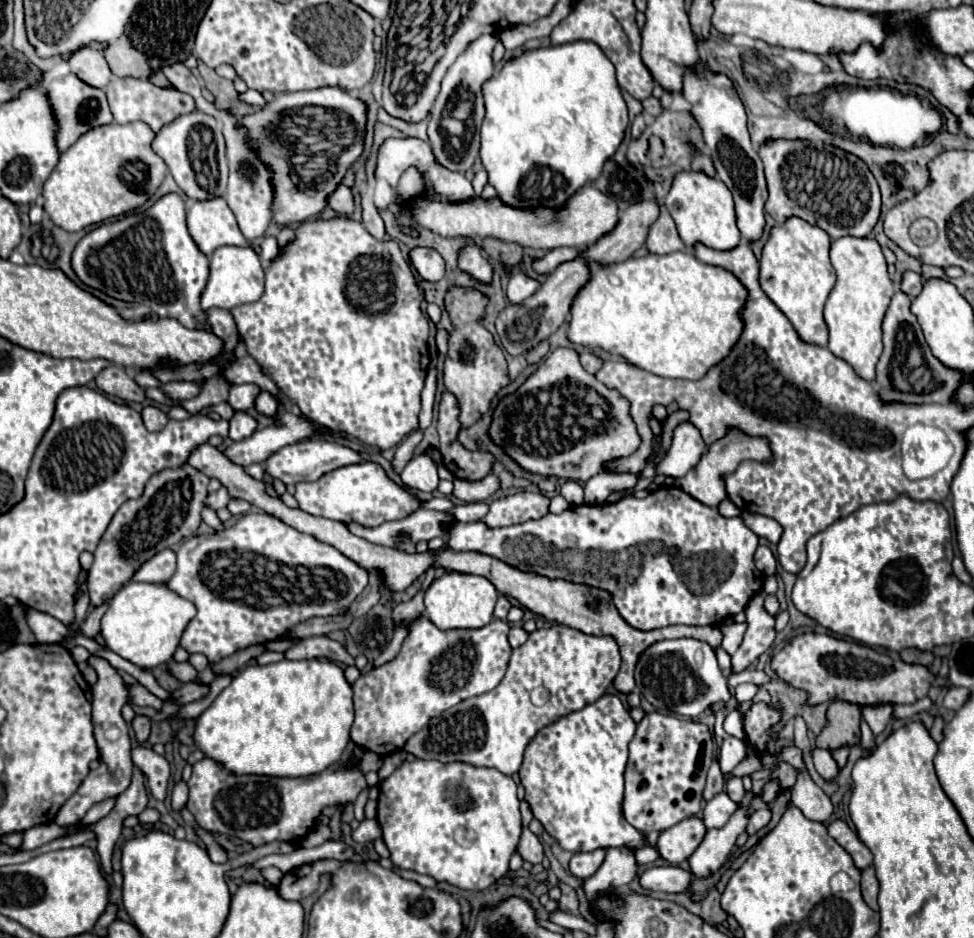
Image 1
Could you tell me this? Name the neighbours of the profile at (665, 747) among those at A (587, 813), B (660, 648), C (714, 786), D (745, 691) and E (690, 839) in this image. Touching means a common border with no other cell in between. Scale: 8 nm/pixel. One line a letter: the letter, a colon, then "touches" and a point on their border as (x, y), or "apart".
A: touches (624, 784)
B: touches (677, 715)
C: touches (705, 780)
D: apart
E: touches (678, 821)

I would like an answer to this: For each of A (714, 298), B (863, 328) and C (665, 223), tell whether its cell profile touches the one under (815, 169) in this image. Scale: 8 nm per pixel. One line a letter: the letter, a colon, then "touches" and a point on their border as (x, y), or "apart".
A: apart
B: touches (849, 235)
C: apart

